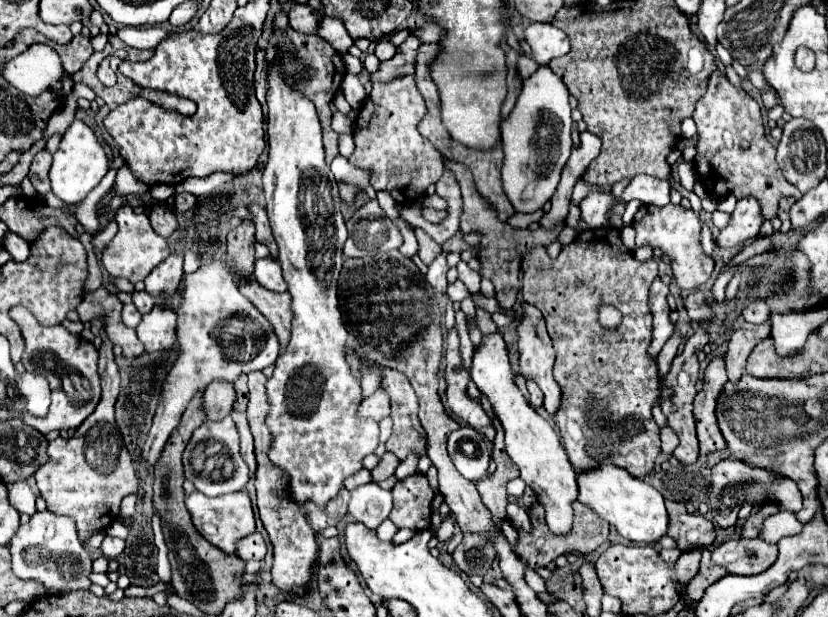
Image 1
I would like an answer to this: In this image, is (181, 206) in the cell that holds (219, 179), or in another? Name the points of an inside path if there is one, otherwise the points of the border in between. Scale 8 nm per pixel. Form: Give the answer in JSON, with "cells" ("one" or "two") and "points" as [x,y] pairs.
{"cells":"two","points":[[175,195],[181,193],[190,193],[197,197]]}

